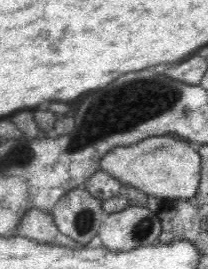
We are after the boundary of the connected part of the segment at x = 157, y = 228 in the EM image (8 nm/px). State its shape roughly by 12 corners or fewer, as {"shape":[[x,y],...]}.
{"shape":[[146,206],[106,216],[97,239],[111,252],[158,243],[162,224]]}

